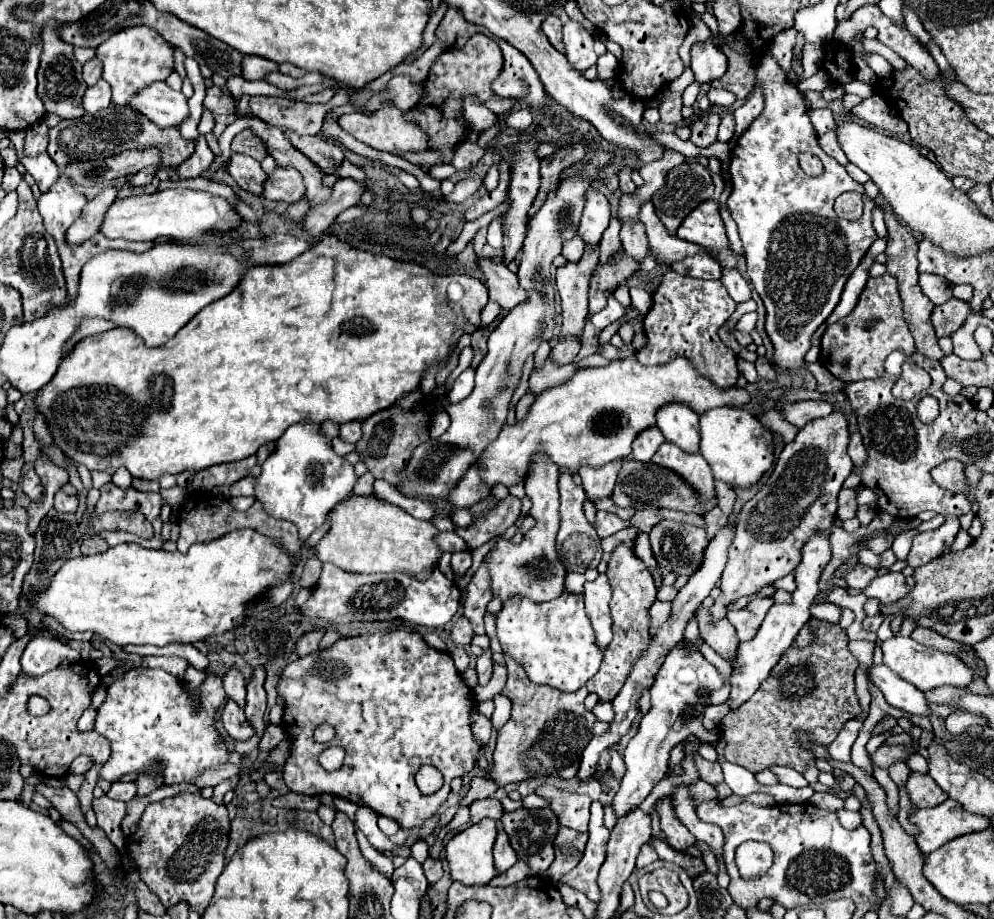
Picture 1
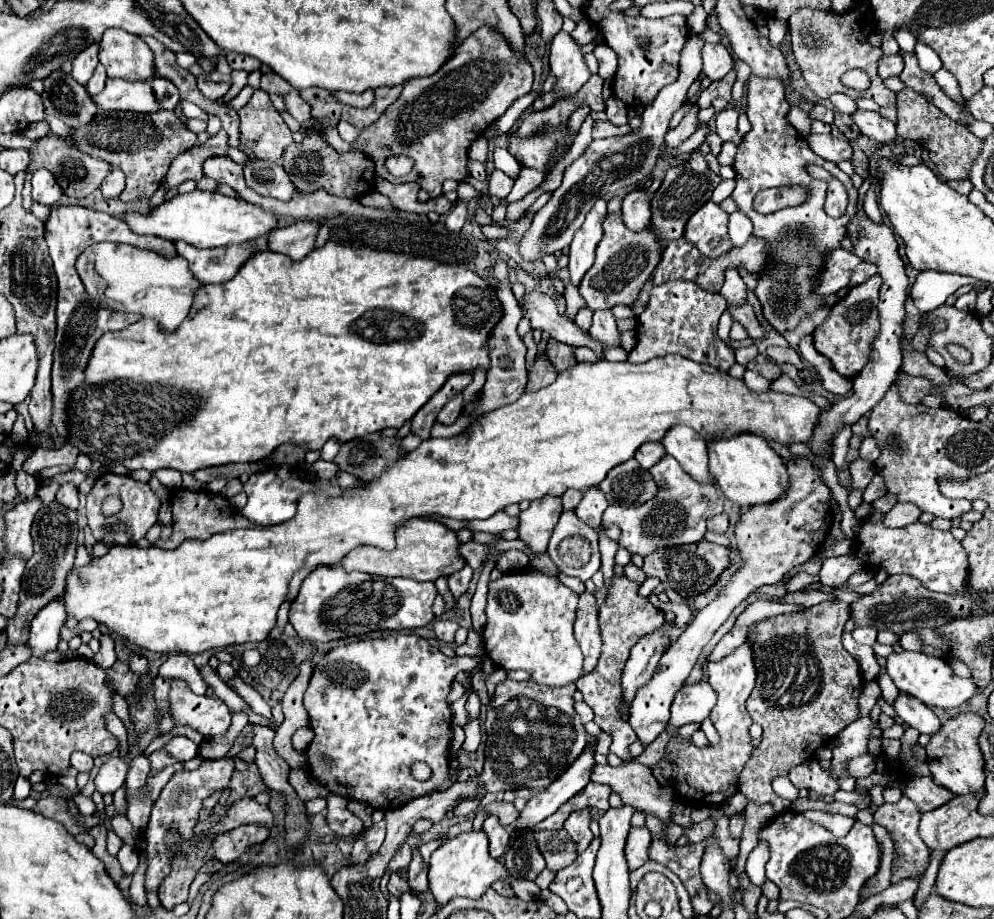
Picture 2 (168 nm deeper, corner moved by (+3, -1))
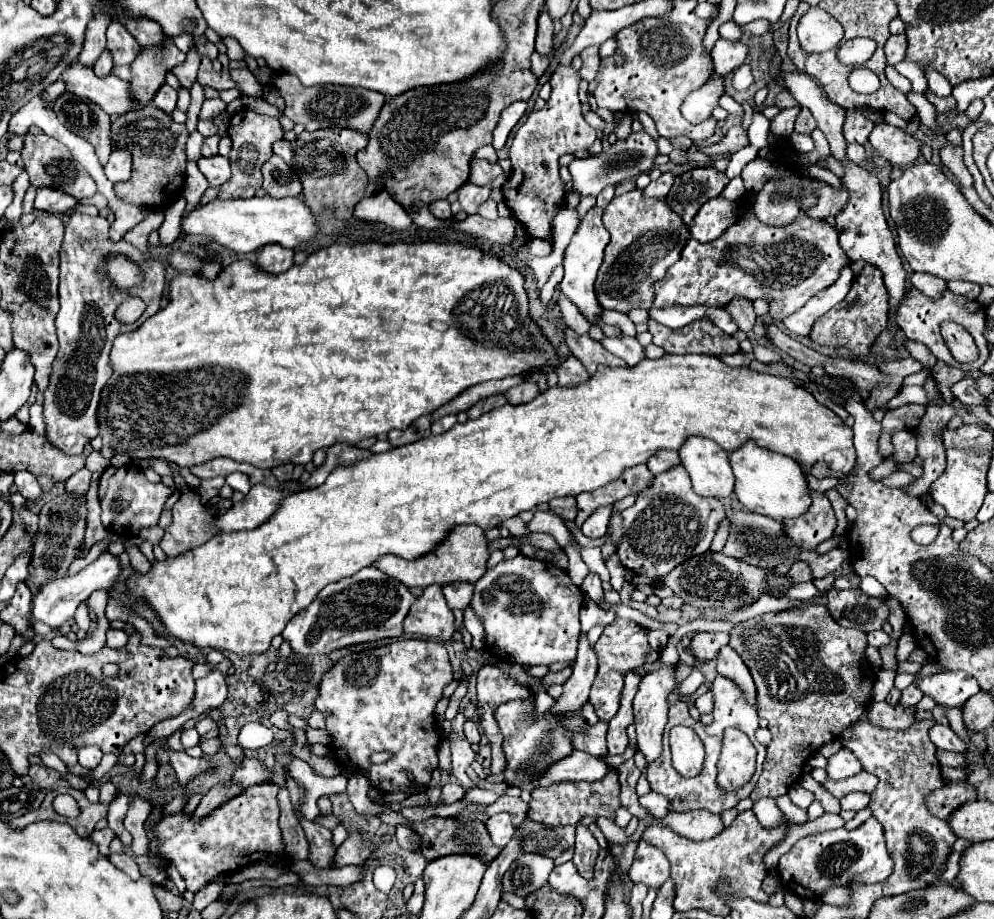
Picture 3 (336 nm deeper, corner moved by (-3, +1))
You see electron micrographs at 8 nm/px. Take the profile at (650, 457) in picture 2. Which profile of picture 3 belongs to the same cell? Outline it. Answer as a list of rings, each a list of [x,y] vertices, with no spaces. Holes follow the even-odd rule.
[[[663,451],[663,453],[655,453],[655,457],[651,457],[647,461],[647,467],[653,475],[659,475],[671,467],[679,465],[679,453],[677,451]]]

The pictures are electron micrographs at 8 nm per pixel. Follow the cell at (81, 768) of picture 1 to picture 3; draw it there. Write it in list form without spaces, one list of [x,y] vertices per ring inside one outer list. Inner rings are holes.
[[[87,745],[87,747],[81,747],[81,749],[79,749],[79,763],[81,763],[83,767],[87,767],[87,769],[95,769],[95,767],[99,765],[101,757],[103,757],[103,753],[101,753],[101,749],[95,747],[95,745]]]

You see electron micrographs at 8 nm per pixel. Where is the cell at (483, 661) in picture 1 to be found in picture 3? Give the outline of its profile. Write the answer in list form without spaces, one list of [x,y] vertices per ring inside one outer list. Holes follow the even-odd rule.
[[[465,721],[465,731],[463,731],[463,735],[465,735],[465,739],[471,743],[471,745],[477,745],[479,743],[479,739],[481,739],[481,735],[479,735],[479,729],[477,729],[477,723],[475,721]]]

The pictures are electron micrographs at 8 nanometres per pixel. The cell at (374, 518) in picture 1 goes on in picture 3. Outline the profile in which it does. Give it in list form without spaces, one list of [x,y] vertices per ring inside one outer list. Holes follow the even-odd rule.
[[[461,525],[451,531],[451,537],[447,537],[447,541],[443,545],[439,545],[439,549],[435,549],[435,553],[427,553],[427,557],[407,561],[407,559],[395,557],[395,555],[387,555],[387,557],[381,557],[379,561],[375,561],[375,567],[381,569],[383,573],[387,573],[389,577],[401,581],[407,587],[425,589],[433,583],[449,585],[455,581],[477,583],[481,579],[481,575],[487,571],[487,559],[489,559],[487,545],[489,545],[489,541],[487,541],[483,529],[479,529],[477,525]]]

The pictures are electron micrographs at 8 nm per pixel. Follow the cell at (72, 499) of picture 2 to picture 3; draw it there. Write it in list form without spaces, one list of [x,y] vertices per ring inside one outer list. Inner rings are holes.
[[[81,469],[81,471],[73,473],[73,475],[65,481],[65,489],[67,489],[67,493],[85,495],[85,491],[87,491],[87,487],[89,487],[89,481],[91,481],[91,471],[89,471],[89,469]]]

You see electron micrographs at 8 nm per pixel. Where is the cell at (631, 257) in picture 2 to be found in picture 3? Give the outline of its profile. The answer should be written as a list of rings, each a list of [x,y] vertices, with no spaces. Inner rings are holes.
[[[633,189],[615,197],[603,211],[603,225],[611,235],[605,259],[597,275],[595,293],[605,309],[629,313],[635,307],[649,309],[653,305],[653,283],[661,281],[667,269],[681,257],[689,241],[689,227],[667,205],[665,199],[647,199],[641,189]]]

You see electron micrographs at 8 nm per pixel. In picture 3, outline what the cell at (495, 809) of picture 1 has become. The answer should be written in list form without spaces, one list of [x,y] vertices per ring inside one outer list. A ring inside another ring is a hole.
[[[503,795],[493,805],[489,805],[485,813],[487,813],[487,817],[491,817],[491,815],[495,815],[499,811],[507,811],[513,817],[513,825],[519,827],[523,823],[523,819],[527,817],[527,803],[523,803],[521,797],[507,797],[507,795]]]

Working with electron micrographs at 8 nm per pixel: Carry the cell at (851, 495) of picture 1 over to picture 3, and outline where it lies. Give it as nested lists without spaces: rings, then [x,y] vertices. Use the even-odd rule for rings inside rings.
[[[915,403],[915,405],[903,405],[897,409],[889,409],[885,413],[885,417],[881,421],[883,433],[879,439],[879,449],[881,449],[883,457],[891,455],[891,435],[901,429],[915,429],[923,417],[923,409],[925,409],[925,405]]]

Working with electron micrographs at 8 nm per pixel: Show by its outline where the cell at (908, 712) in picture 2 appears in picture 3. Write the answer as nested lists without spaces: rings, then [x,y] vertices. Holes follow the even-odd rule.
[[[937,723],[929,731],[929,737],[931,737],[933,745],[943,749],[943,751],[953,751],[953,753],[965,753],[967,751],[967,743],[963,739],[959,739],[959,735],[953,729],[949,729],[947,725]]]

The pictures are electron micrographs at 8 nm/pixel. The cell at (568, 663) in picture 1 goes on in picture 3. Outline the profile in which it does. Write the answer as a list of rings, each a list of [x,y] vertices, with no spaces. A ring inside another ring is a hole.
[[[525,555],[513,559],[503,559],[493,569],[489,569],[477,583],[469,607],[481,619],[485,629],[485,651],[507,663],[527,663],[527,665],[551,665],[559,661],[575,659],[579,643],[579,609],[585,597],[583,591],[573,585],[569,575],[555,567],[551,561],[537,561]]]

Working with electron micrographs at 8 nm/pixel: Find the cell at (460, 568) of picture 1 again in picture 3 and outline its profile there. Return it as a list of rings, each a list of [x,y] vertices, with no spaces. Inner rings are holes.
[[[453,583],[453,585],[445,585],[443,587],[443,593],[445,593],[445,599],[447,599],[447,605],[451,609],[465,609],[471,601],[471,593],[473,593],[473,585],[467,585],[467,583]]]

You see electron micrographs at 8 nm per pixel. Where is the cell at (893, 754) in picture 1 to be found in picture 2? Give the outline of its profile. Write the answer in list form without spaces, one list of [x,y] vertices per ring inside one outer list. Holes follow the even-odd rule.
[[[865,753],[865,755],[849,761],[849,773],[851,773],[855,779],[867,777],[867,775],[871,775],[873,771],[875,771],[875,757],[869,755],[869,753]]]

